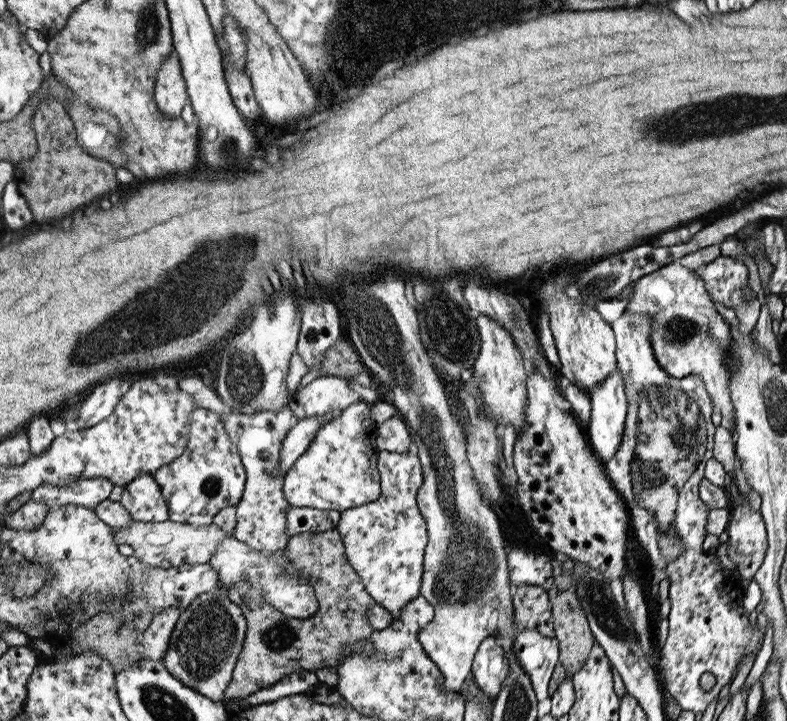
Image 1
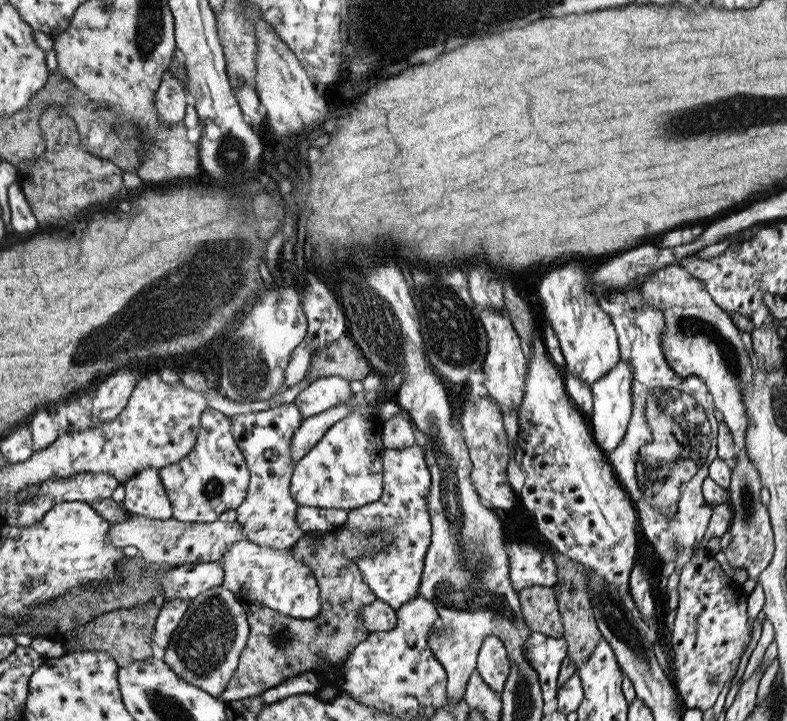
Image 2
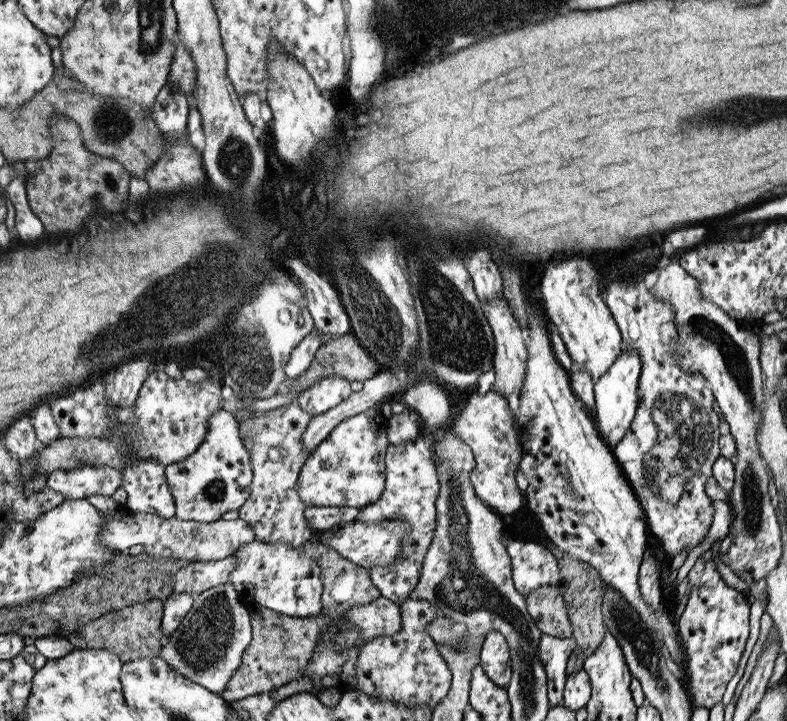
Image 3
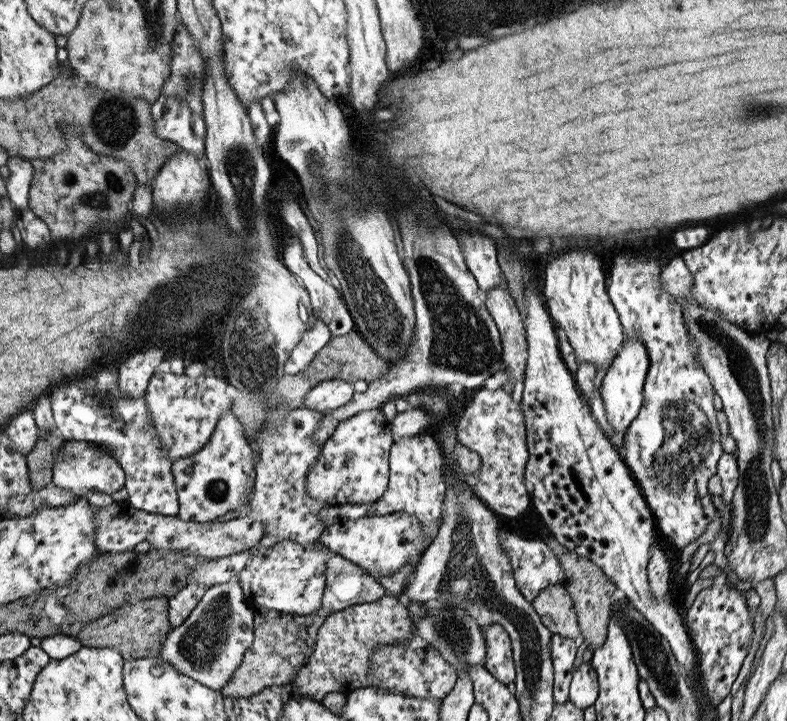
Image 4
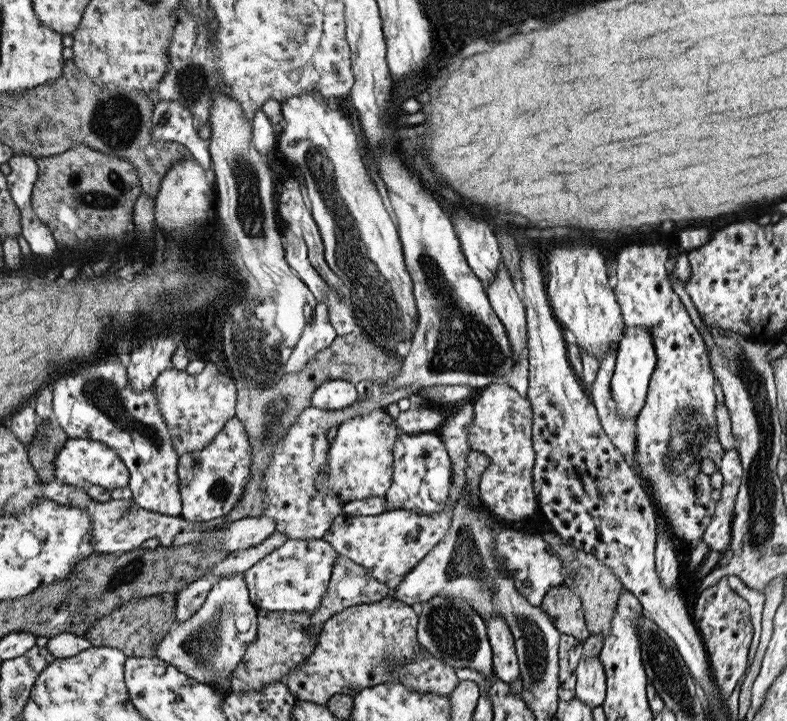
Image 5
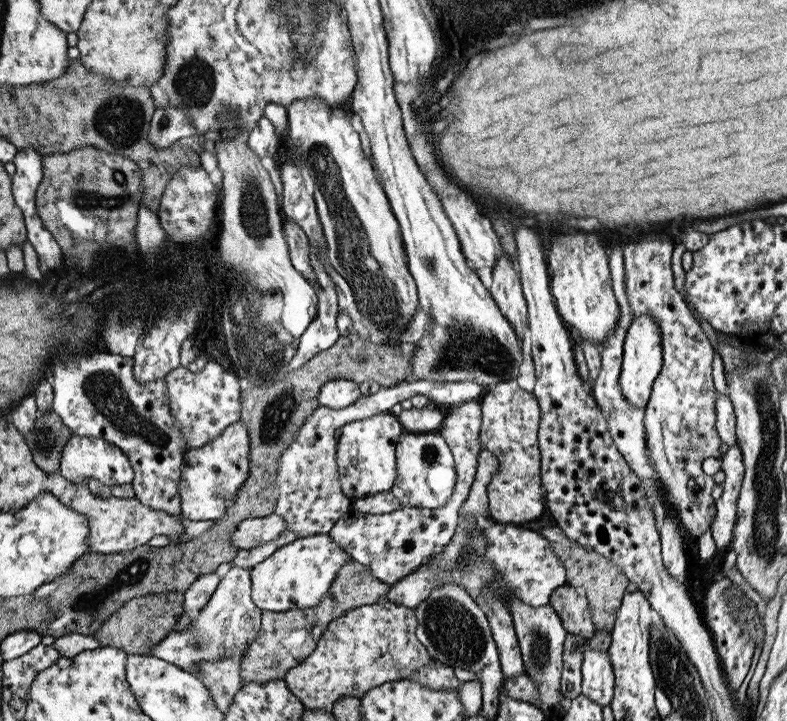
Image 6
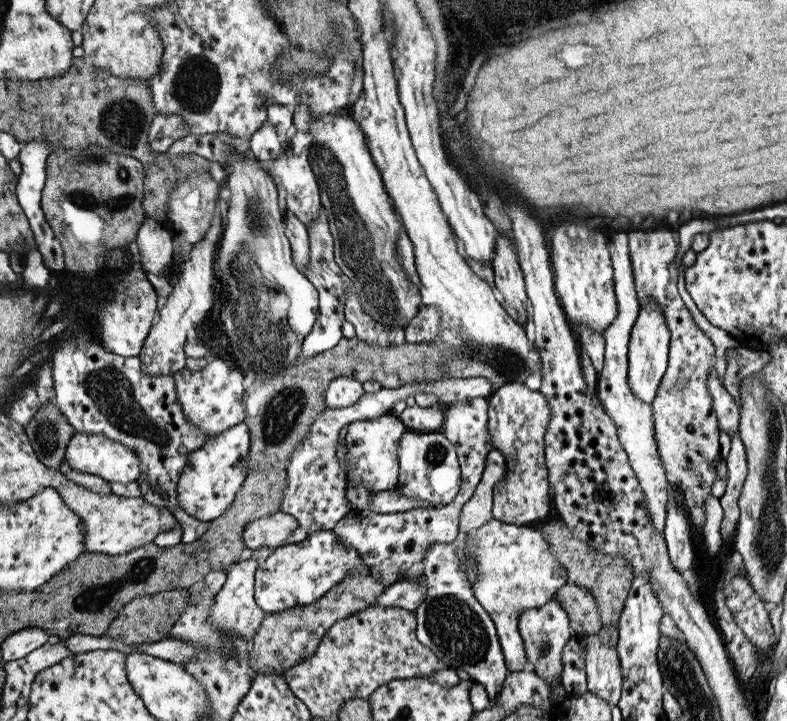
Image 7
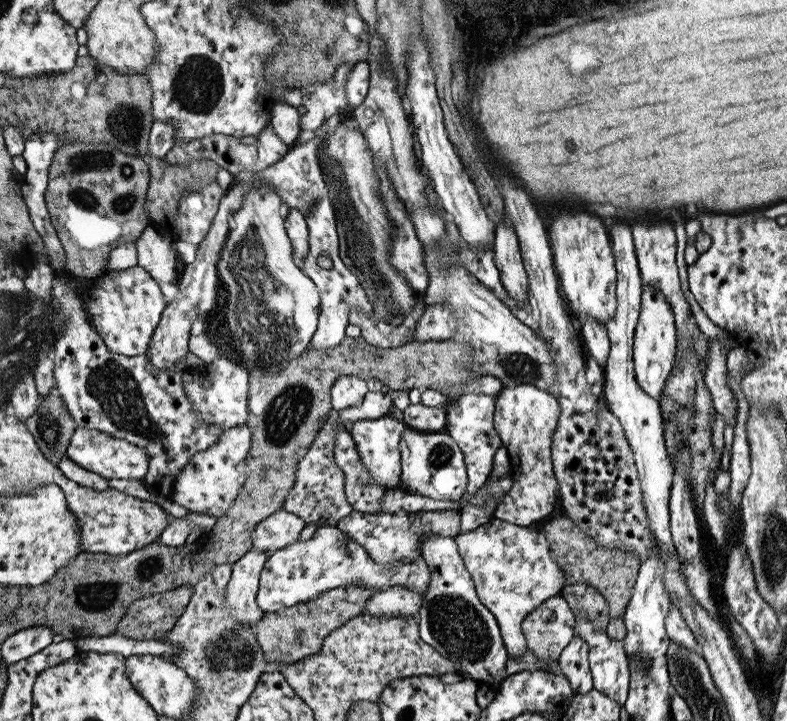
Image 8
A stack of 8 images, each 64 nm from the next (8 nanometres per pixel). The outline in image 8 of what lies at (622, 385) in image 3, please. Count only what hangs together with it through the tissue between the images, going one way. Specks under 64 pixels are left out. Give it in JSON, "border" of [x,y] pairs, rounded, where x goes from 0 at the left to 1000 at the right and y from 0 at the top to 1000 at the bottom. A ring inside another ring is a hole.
{"border":[[[817,399],[812,447],[804,463],[804,524],[809,535],[830,555],[840,552],[840,541],[855,516],[855,505],[860,502],[860,472],[863,463],[855,424],[850,424],[850,416],[845,408],[840,408],[837,399]]]}

